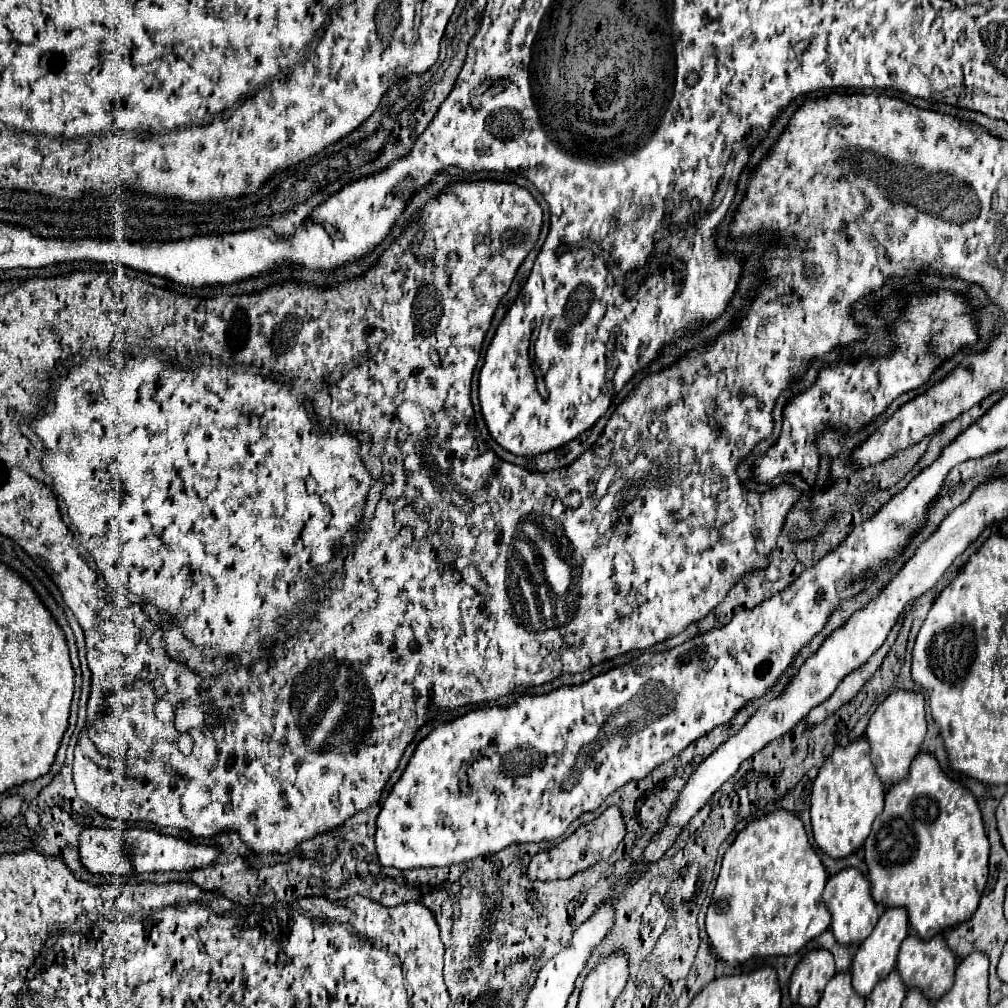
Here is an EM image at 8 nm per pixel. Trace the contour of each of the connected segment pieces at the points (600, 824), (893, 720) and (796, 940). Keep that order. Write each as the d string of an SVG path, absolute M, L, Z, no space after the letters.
M609 806L599 818L579 826L571 836L567 836L557 846L551 844L549 848L543 848L539 854L535 854L531 864L529 864L529 872L527 874L529 874L531 880L569 878L575 872L581 872L581 870L589 868L591 864L609 858L615 852L615 848L619 846L619 842L625 838L625 834L627 834L627 828L625 828L625 820L623 820L621 808L619 806Z
M897 690L891 692L875 710L871 716L865 738L871 744L871 760L875 766L875 772L885 788L897 784L903 780L909 772L909 766L913 758L919 754L919 748L925 738L925 698L921 692L905 692Z
M777 810L747 824L723 856L717 886L707 908L707 934L715 954L727 964L741 964L753 956L791 956L799 952L809 940L829 928L831 914L821 900L825 882L827 872L795 814Z

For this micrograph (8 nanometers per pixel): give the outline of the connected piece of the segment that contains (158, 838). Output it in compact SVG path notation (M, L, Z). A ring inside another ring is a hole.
M87 828L79 834L79 860L91 874L147 874L169 870L193 870L209 866L219 850L193 844L175 834L159 834L149 828Z

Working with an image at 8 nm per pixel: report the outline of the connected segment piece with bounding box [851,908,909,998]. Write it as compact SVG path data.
M889 908L883 912L883 916L879 918L879 922L875 924L871 936L859 946L853 964L851 964L851 976L853 976L853 988L855 992L859 992L859 996L867 998L869 992L873 990L873 986L883 980L897 962L897 952L901 946L901 940L909 934L909 916L905 908Z

